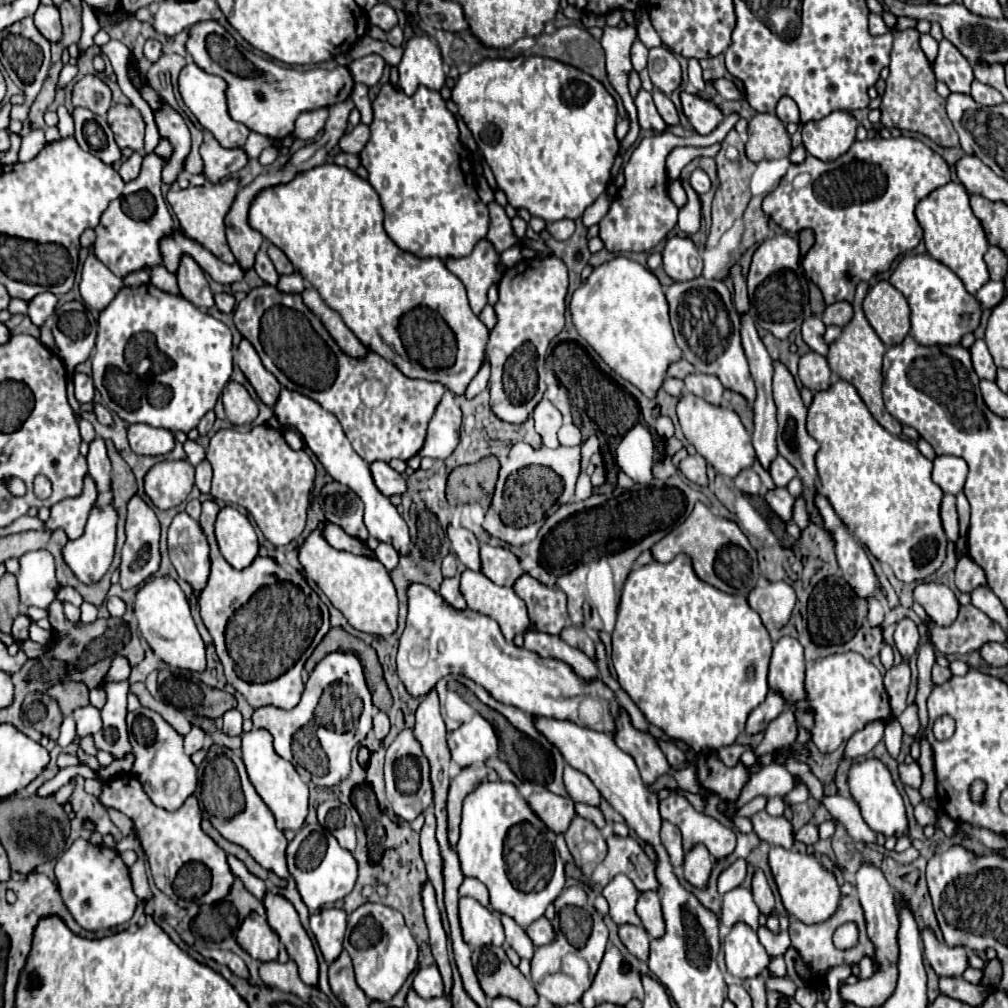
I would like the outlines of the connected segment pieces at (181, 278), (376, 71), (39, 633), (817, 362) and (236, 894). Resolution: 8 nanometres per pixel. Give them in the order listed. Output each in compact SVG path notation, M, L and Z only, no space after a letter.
M187 255L181 259L179 271L177 271L177 281L179 281L181 295L185 295L193 305L197 305L201 309L209 309L215 305L213 293L209 289L203 269Z
M365 55L361 59L355 59L349 63L349 71L353 75L355 83L363 83L367 87L373 87L385 69L385 61L379 55Z
M33 623L33 625L29 627L29 639L47 645L47 643L51 641L51 633L45 631L45 629L41 629L41 627L37 627L37 623Z
M815 351L805 353L799 361L799 379L813 393L827 389L831 385L831 369L829 369L827 357Z
M235 879L235 883L233 883L225 901L235 907L239 921L243 921L251 911L261 911L263 909L263 905L243 887L243 883L239 879Z

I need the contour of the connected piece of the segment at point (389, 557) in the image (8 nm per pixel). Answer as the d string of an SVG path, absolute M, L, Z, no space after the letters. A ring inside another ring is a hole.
M379 543L379 547L375 549L375 555L385 565L387 571L393 571L395 565L397 565L397 561L399 561L399 553L389 543Z

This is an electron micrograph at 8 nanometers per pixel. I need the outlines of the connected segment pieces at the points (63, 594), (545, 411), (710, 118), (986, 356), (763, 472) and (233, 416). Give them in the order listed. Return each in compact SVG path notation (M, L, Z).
M61 587L59 591L57 591L57 599L61 601L61 603L65 603L65 601L71 601L73 605L81 605L83 603L83 597L73 589L73 587Z
M541 399L533 411L533 419L535 419L535 429L543 439L543 445L551 449L559 447L559 441L557 441L557 431L561 427L559 409L549 399Z
M683 91L681 103L683 103L683 113L689 119L691 129L699 135L711 133L723 121L719 107L713 101L703 99L701 95L691 95Z
M975 341L969 351L971 351L971 359L973 359L975 373L977 373L981 379L991 379L991 381L995 381L995 379L997 379L997 367L995 367L995 363L993 363L993 359L991 359L991 353L989 353L985 341Z
M757 459L753 461L753 469L755 469L755 471L757 471L757 475L761 477L761 481L763 481L763 487L765 487L765 489L773 489L773 487L775 487L775 483L773 483L773 479L771 479L769 471L767 471L767 469L757 461Z
M229 381L223 389L221 399L225 415L233 425L249 425L257 417L257 403L251 399L251 395L241 383Z

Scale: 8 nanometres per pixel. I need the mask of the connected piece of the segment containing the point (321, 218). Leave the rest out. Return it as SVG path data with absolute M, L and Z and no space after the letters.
M323 163L319 167L313 167L309 171L303 171L299 175L295 175L295 179L291 179L289 183L281 183L275 187L267 187L263 191L259 191L249 207L249 225L253 229L257 229L265 239L269 239L273 245L277 245L293 263L293 267L297 269L297 273L307 279L321 295L321 299L341 315L341 319L345 321L345 325L349 329L353 329L353 333L357 335L357 339L371 351L379 353L383 359L391 361L393 365L397 365L403 375L413 377L413 379L425 379L425 381L439 381L443 383L451 393L455 395L463 395L467 385L471 383L471 379L477 375L479 367L485 361L485 345L487 345L487 337L489 337L489 329L481 323L481 319L471 311L469 301L467 301L467 291L463 287L463 283L451 273L447 271L443 259L419 259L413 253L401 251L385 233L383 229L383 209L379 203L379 197L375 193L375 189L369 185L369 181L361 179L357 173L353 173L347 167L335 165L335 163Z

